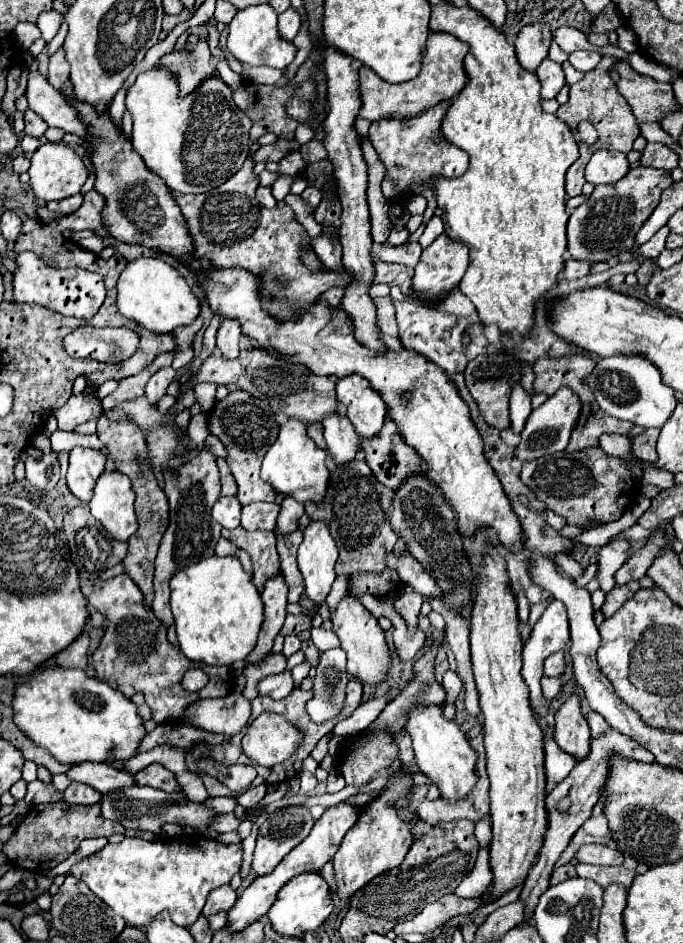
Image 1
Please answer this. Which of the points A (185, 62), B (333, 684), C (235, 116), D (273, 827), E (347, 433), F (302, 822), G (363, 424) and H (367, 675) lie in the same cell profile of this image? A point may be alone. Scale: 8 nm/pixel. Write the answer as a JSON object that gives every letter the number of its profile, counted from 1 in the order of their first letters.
{"A":1,"B":2,"C":3,"D":4,"E":5,"F":4,"G":6,"H":7}

